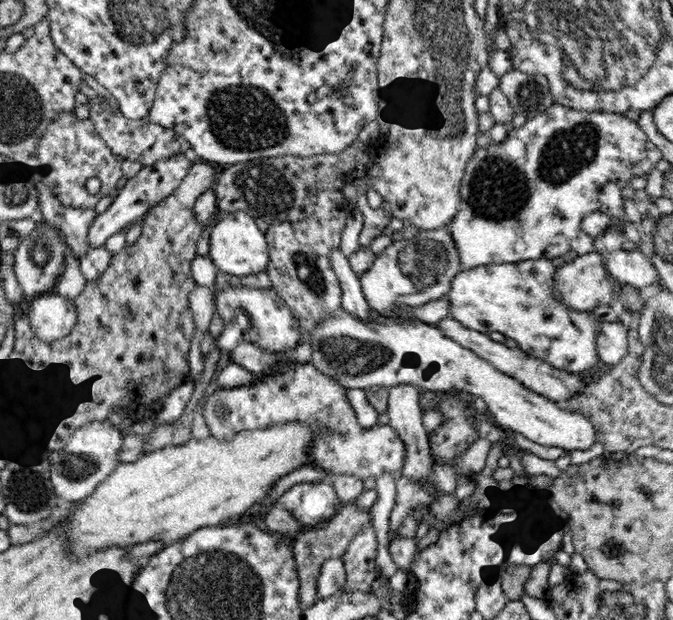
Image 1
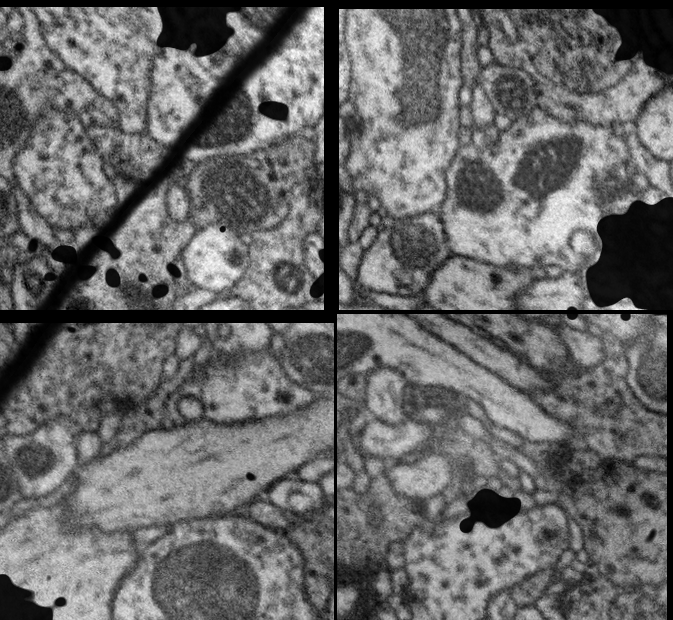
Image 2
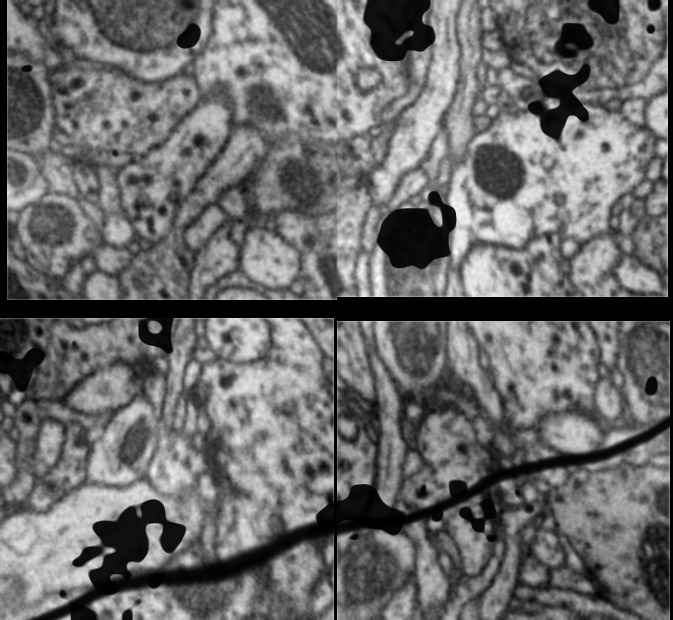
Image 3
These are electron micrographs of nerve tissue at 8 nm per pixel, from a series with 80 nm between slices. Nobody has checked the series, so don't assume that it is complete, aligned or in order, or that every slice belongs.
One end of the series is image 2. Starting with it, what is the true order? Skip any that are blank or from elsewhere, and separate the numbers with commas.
2, 1, 3

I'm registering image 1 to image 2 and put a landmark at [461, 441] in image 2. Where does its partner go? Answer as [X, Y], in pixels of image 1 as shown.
[469, 444]

